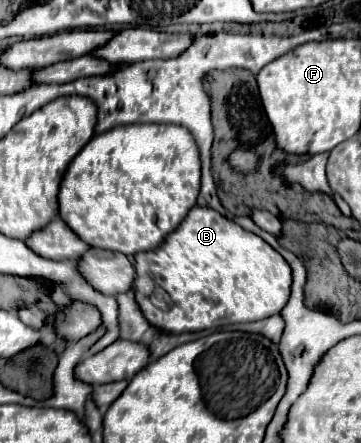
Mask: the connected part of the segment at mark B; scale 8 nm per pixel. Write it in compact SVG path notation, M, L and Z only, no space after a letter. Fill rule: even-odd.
M193 206L173 234L155 250L133 256L135 302L147 322L169 334L199 332L225 324L257 322L283 310L291 292L291 268L265 240L243 230L211 208Z

